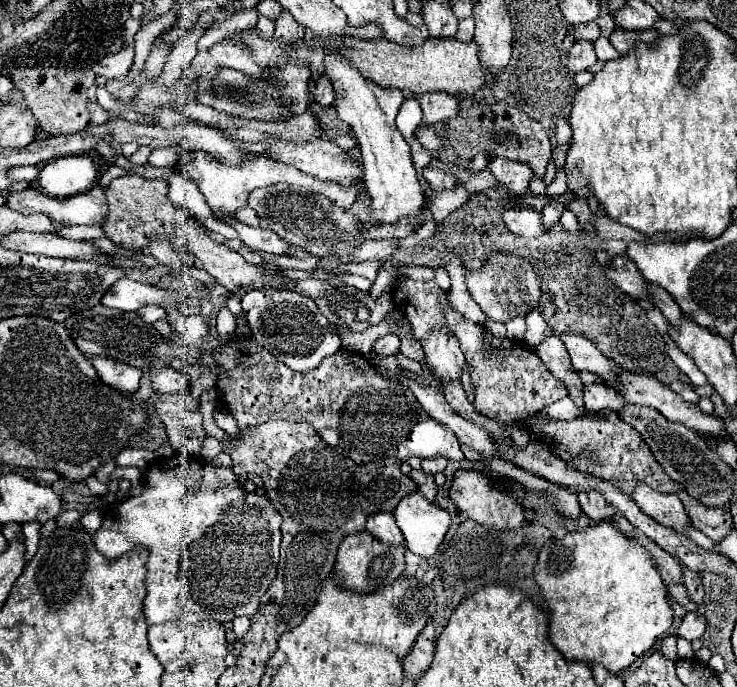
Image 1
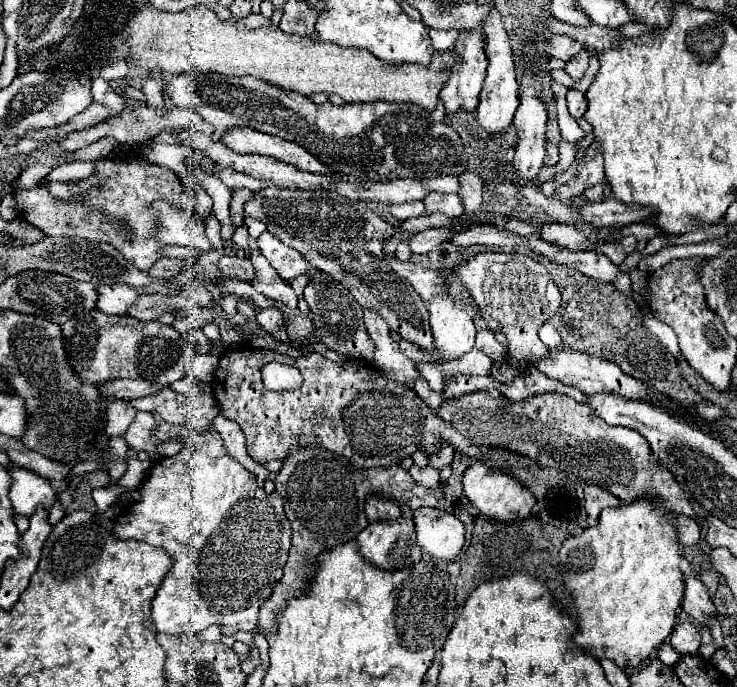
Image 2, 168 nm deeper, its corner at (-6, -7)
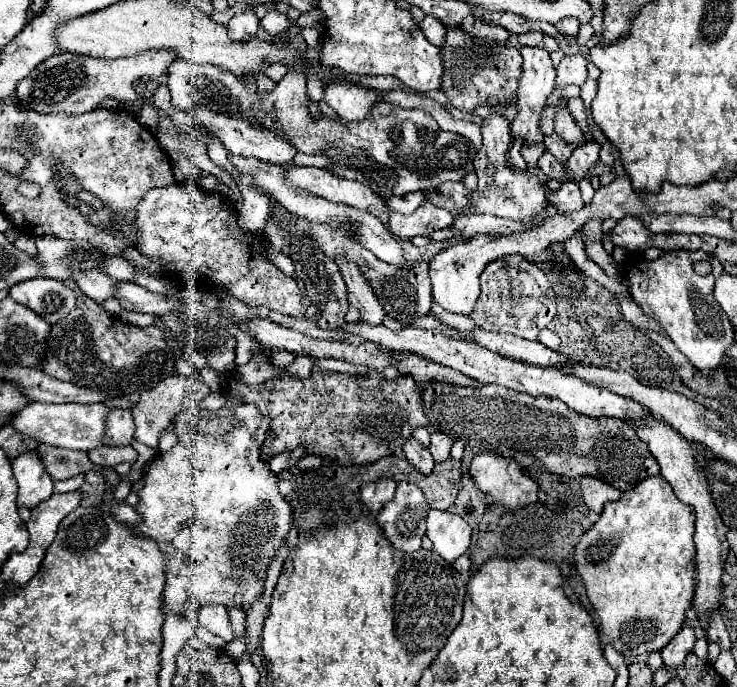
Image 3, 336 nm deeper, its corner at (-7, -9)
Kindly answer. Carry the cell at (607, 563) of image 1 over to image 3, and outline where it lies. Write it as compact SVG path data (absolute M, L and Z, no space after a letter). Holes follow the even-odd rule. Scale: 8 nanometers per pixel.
M661 475L641 481L635 489L625 491L619 501L605 505L601 519L585 531L573 551L575 569L581 575L587 597L599 617L597 631L603 645L613 645L617 653L631 659L663 649L681 629L695 591L693 529L693 507L681 503Z

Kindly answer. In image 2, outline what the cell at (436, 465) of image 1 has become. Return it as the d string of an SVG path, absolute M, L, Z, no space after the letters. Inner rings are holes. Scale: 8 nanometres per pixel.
M442 441L440 449L438 449L436 453L432 453L430 465L432 465L434 469L442 469L442 467L446 467L446 465L452 463L452 457L454 457L454 447L452 447L448 441Z

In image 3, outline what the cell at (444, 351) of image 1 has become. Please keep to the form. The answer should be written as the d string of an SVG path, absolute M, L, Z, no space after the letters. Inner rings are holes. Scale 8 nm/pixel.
M537 229L517 233L517 235L501 235L501 237L491 237L491 235L475 235L473 239L461 241L457 245L451 245L437 253L429 261L429 279L433 285L433 301L441 305L445 311L459 313L469 317L473 313L473 307L479 299L479 275L483 267L503 255L523 255L527 259L535 257L547 247L541 247L537 241Z

